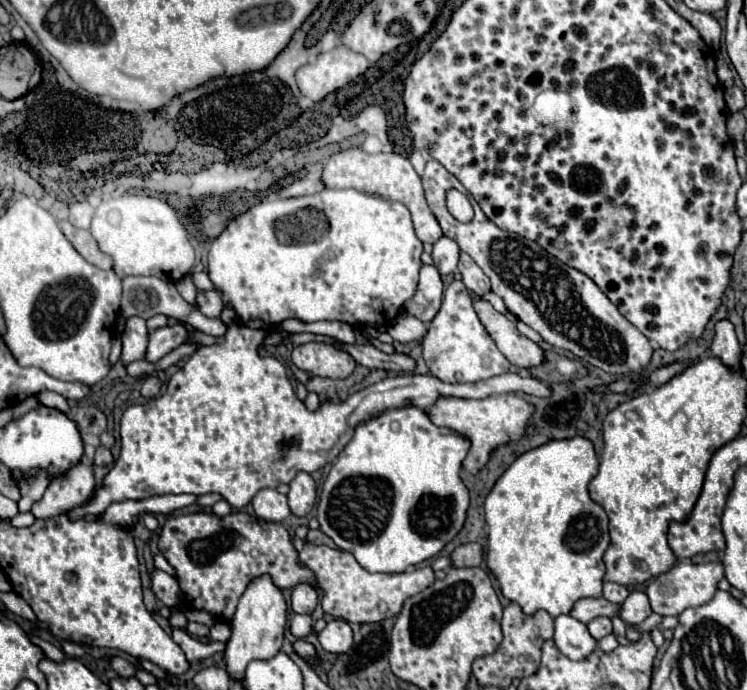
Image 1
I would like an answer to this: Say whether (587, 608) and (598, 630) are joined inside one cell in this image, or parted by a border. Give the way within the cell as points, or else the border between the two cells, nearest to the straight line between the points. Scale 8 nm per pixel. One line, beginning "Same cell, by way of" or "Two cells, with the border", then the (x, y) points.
Two cells, with the border (586, 624), (589, 623), (589, 621), (592, 621), (593, 619), (599, 617), (608, 617), (609, 619), (612, 619)

